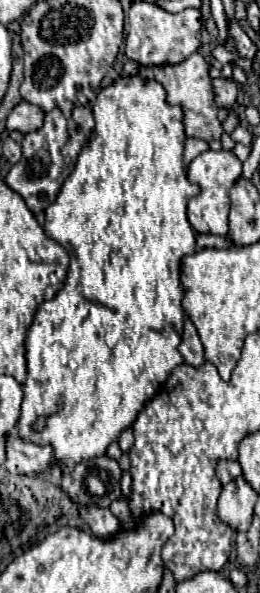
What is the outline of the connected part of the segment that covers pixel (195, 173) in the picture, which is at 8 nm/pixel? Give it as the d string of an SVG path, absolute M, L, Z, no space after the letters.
M204 151L200 153L186 169L186 177L190 183L200 187L200 193L188 203L188 221L196 233L212 233L226 235L228 233L228 209L230 209L230 187L242 175L242 163L232 151Z

